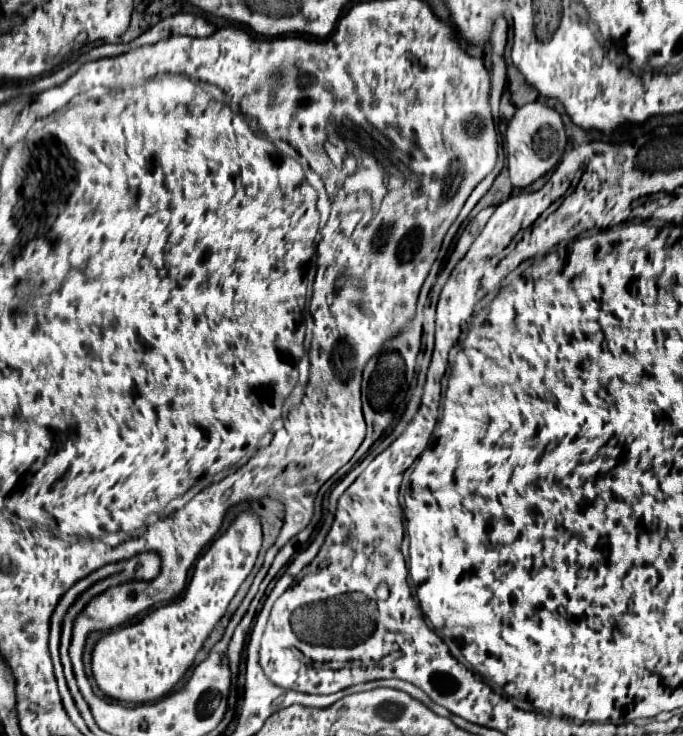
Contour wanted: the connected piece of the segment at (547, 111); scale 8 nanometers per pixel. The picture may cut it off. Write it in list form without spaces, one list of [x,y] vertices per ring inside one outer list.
[[[533,101],[523,105],[515,117],[509,121],[507,127],[507,167],[509,167],[509,177],[515,187],[525,187],[545,175],[547,171],[555,169],[559,163],[567,135],[565,135],[565,125],[559,115],[559,111],[543,101]]]

